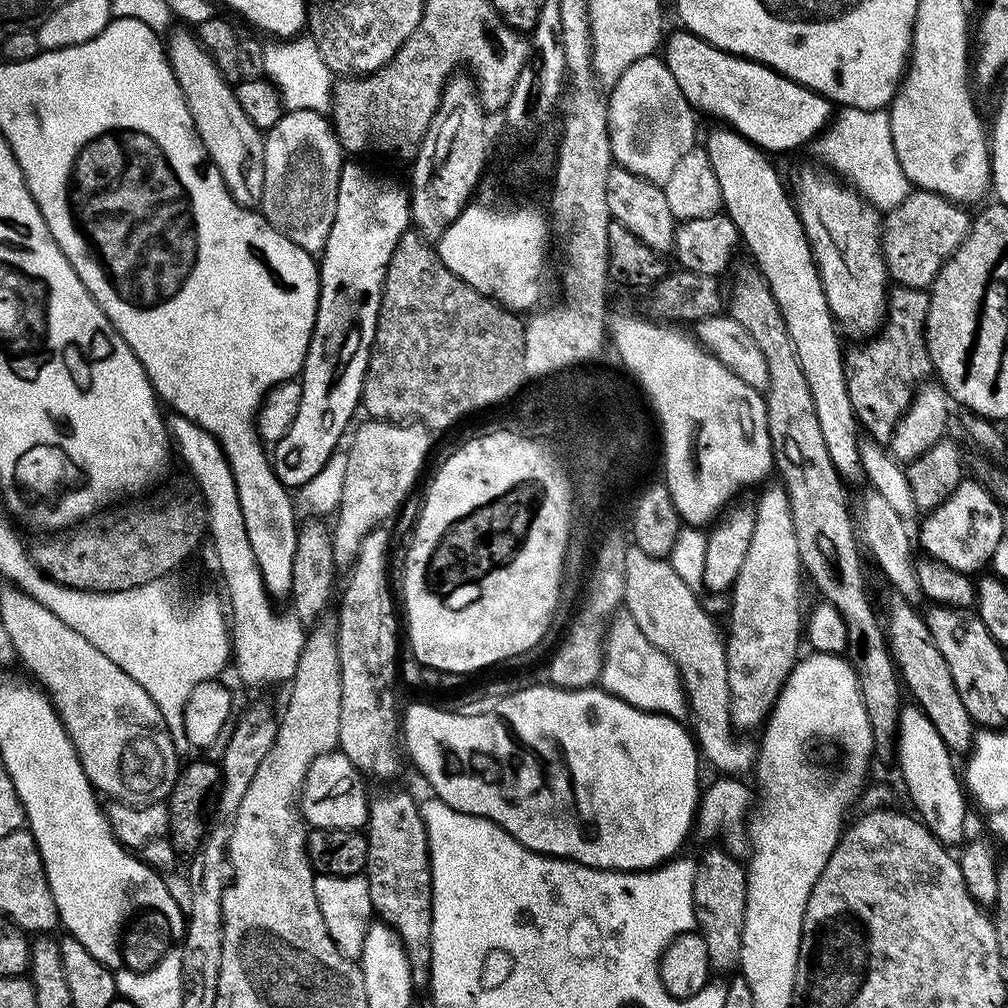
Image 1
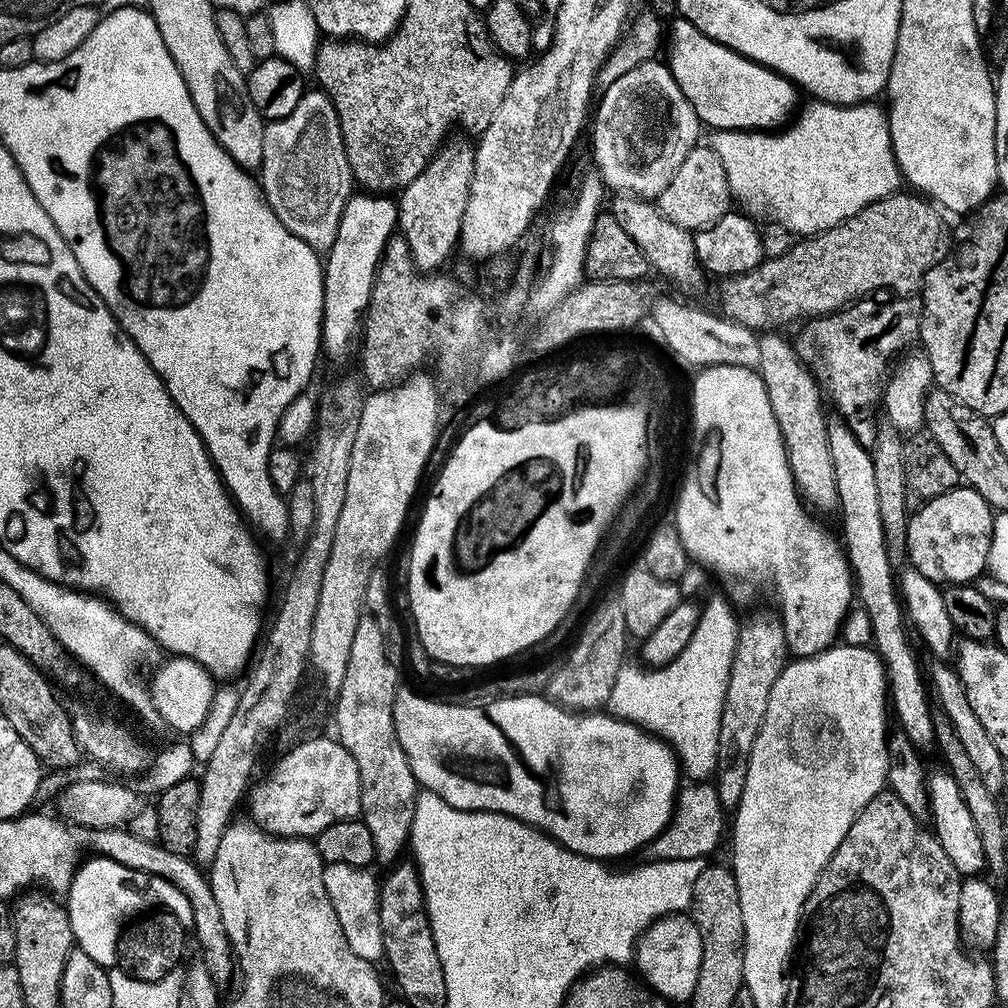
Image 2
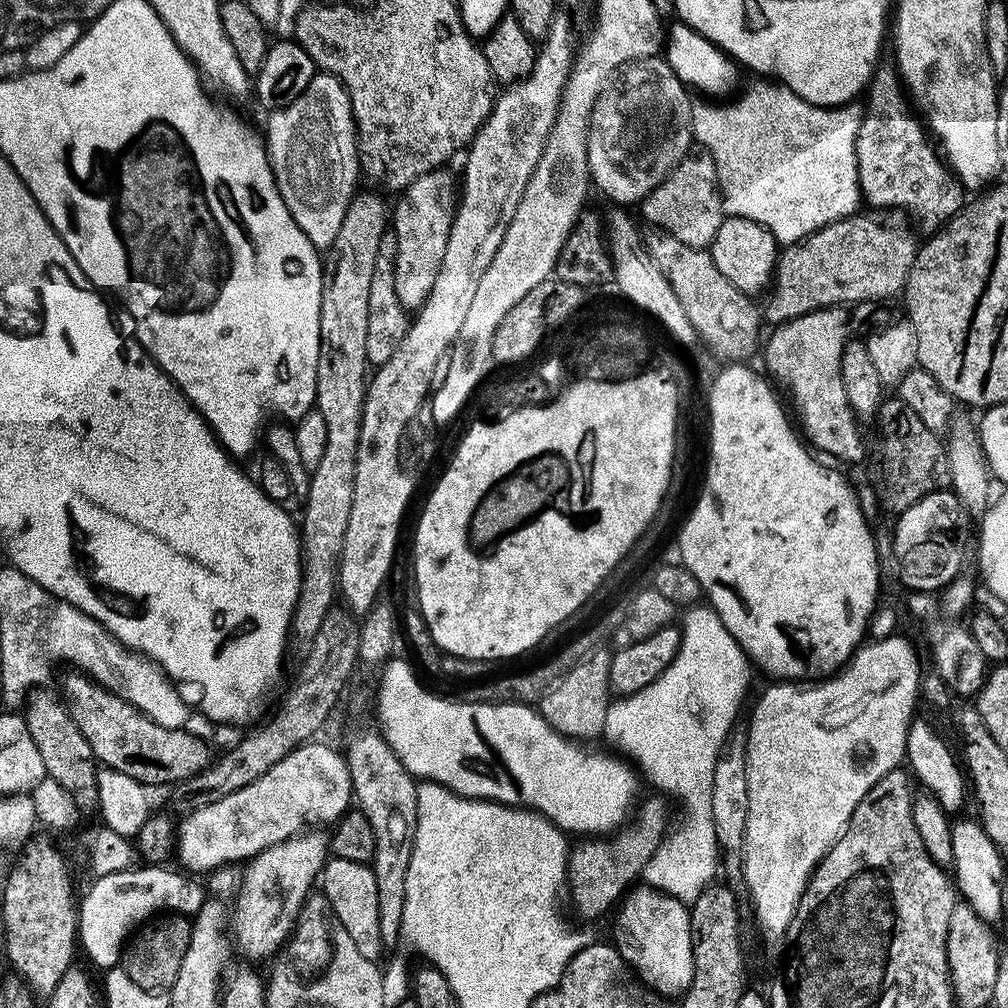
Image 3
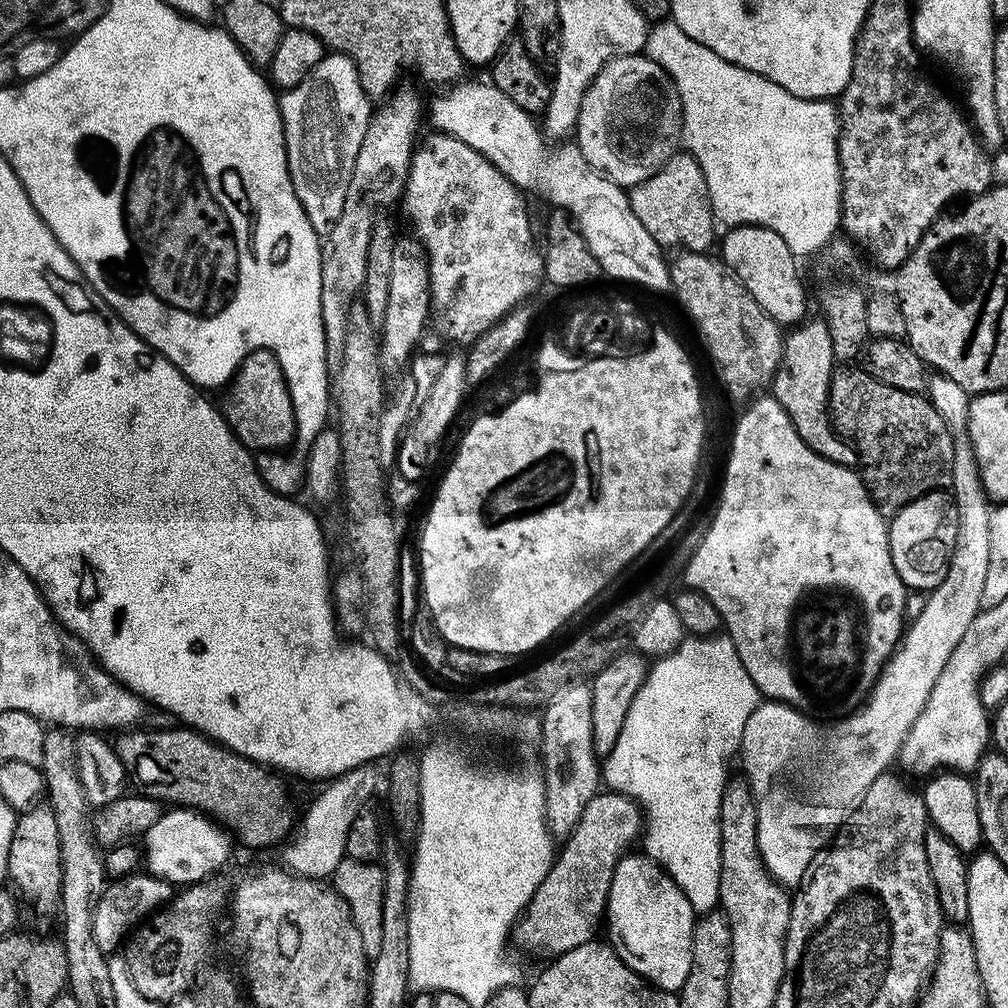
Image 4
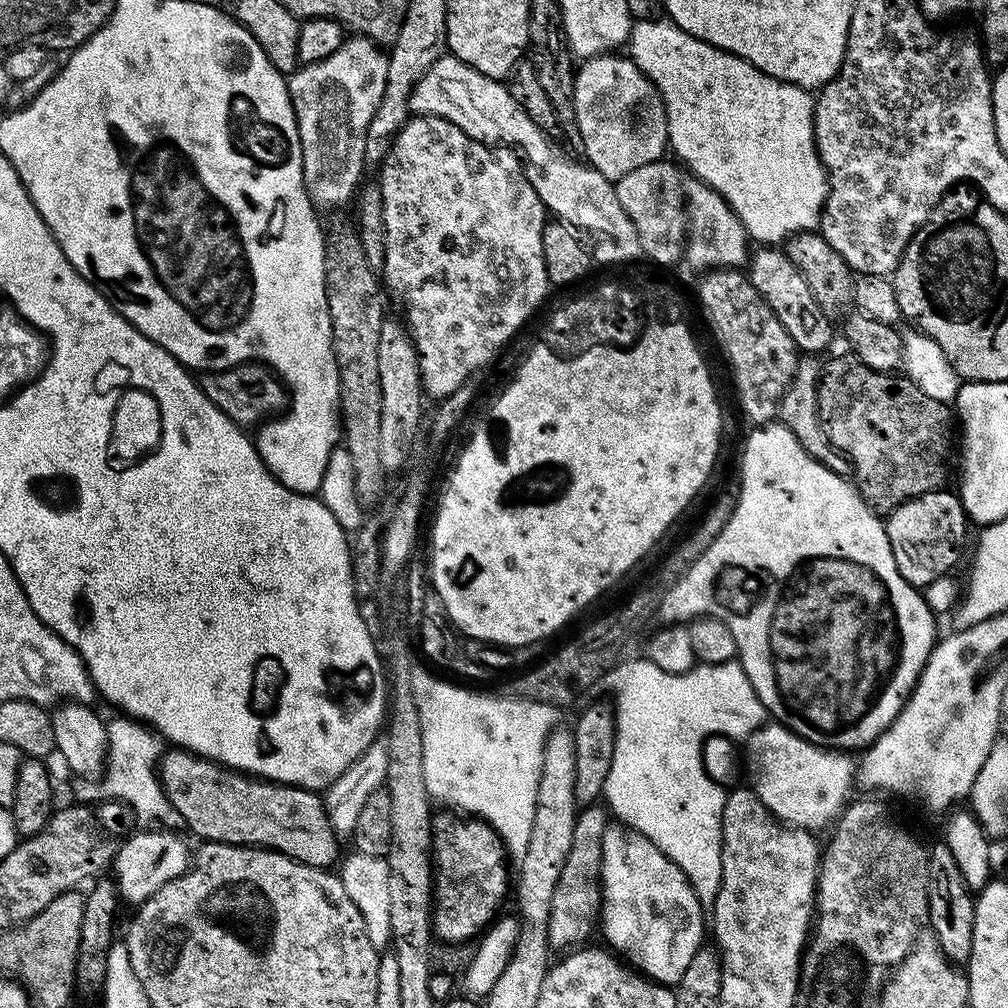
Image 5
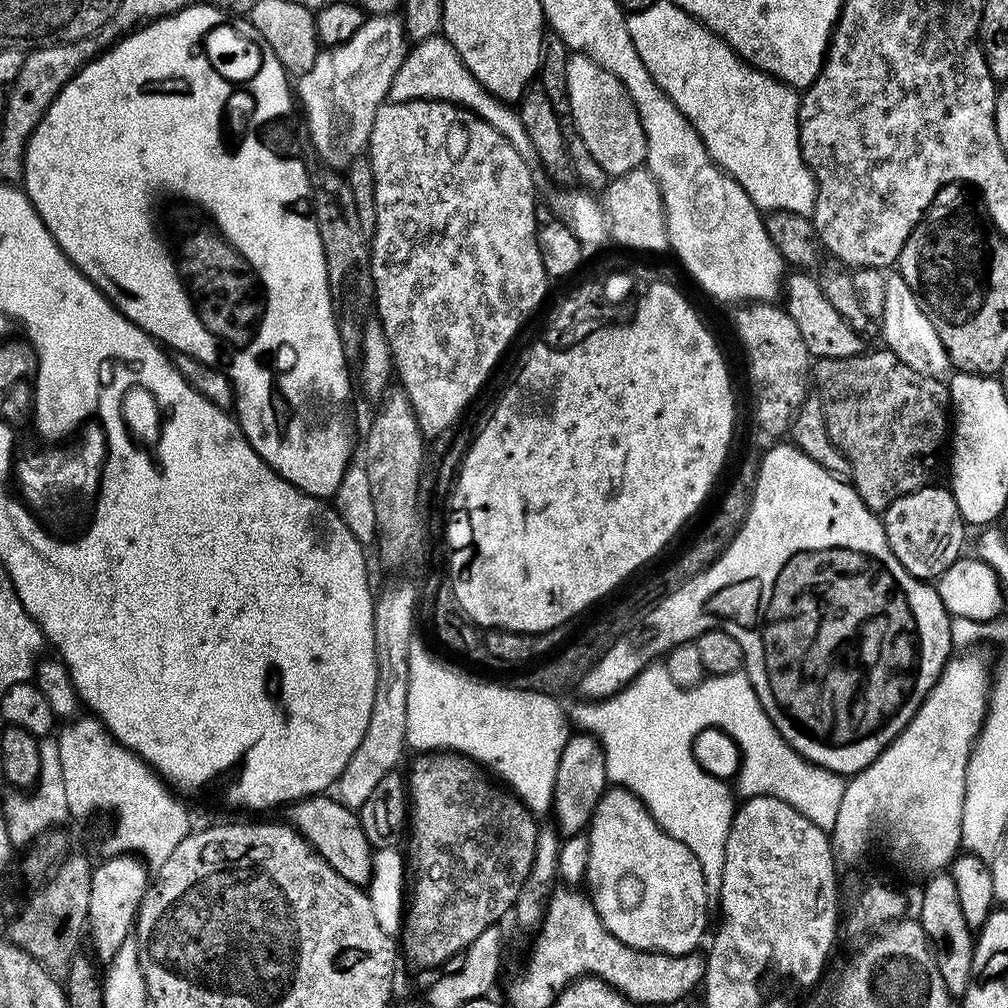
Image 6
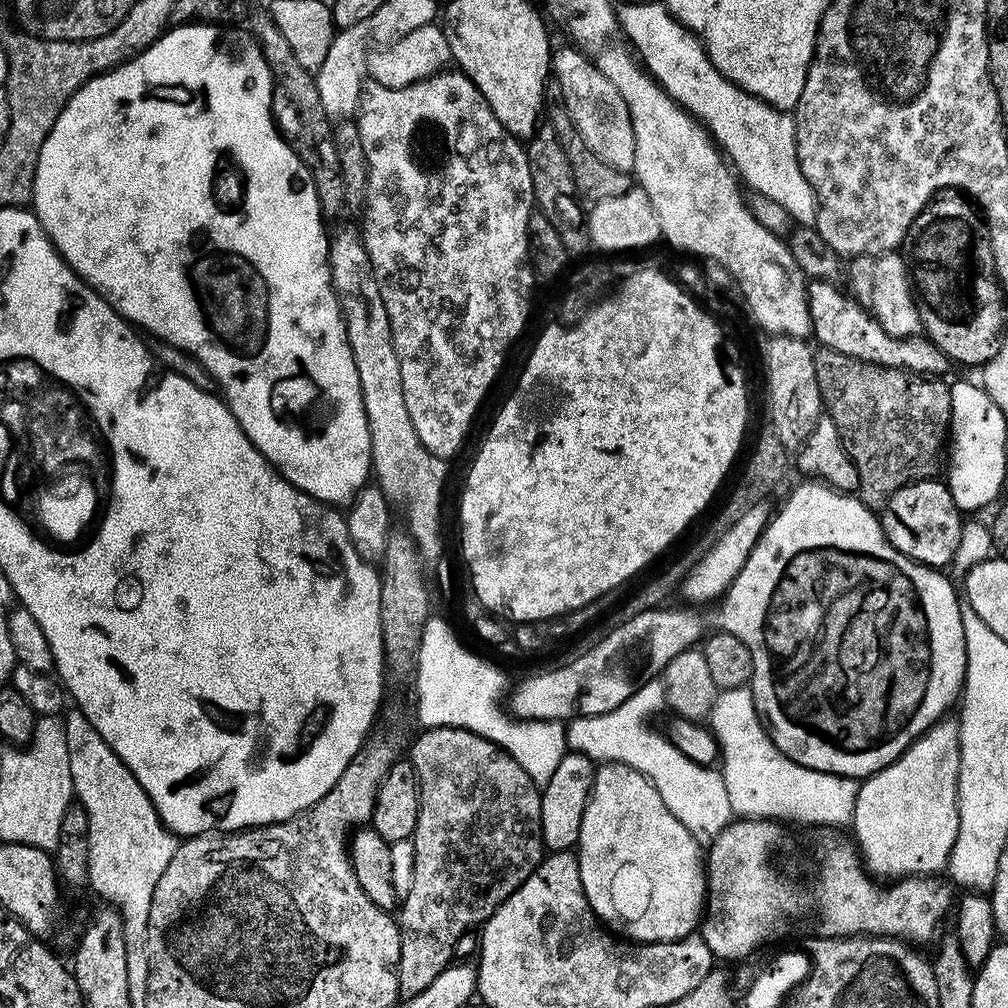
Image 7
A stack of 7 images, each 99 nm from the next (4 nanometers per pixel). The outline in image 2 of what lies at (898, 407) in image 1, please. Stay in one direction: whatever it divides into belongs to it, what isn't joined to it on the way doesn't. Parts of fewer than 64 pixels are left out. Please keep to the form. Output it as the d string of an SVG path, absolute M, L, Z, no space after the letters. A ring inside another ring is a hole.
M916 294L893 295L888 299L892 300L886 301L885 304L875 304L872 301L875 299L864 298L841 308L839 312L830 312L827 316L813 319L803 325L805 328L801 330L800 337L795 337L794 340L796 352L800 355L801 360L811 361L811 356L816 359L815 367L818 369L819 379L830 400L830 395L832 395L832 400L836 403L837 410L840 411L837 412L839 419L843 420L844 425L854 434L854 438L858 438L863 448L869 450L876 445L876 425L878 423L878 412L876 416L872 407L875 404L877 407L881 403L886 377L890 372L890 362L895 361L898 354L911 349L908 347L912 343L915 345L919 341L920 315L924 309L921 297Z

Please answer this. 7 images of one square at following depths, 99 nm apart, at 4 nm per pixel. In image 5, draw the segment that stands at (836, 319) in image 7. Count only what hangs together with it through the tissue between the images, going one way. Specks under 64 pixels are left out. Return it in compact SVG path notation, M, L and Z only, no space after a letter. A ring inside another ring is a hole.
M776 246L757 247L751 253L750 267L746 275L754 290L762 294L766 306L774 310L774 318L778 318L778 322L786 326L786 334L790 334L801 353L821 354L820 352L831 346L833 317L827 316L822 306L818 306L814 294L810 294L810 286L806 286L806 278L798 274L798 266L790 262L783 250Z

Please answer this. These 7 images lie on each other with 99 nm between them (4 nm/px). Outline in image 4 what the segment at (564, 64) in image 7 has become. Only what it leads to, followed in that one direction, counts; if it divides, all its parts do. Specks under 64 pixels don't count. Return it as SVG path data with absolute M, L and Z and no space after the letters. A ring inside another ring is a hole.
M647 54L634 56L615 56L598 70L594 82L582 98L581 112L578 114L574 131L574 143L580 153L590 162L594 170L601 172L610 182L620 188L630 190L636 184L646 182L681 147L680 131L682 130L682 106L678 98L678 90L672 77L658 62L654 62Z

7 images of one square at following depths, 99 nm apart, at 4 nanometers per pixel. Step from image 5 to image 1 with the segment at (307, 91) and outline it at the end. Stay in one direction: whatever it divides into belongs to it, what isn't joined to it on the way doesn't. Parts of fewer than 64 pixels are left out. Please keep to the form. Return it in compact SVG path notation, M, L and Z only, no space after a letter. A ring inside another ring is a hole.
M288 110L264 137L264 161L266 162L266 182L262 182L262 198L258 208L265 218L290 242L302 250L320 254L330 237L338 205L340 170L346 163L345 153L336 137L336 129L329 117L314 110Z

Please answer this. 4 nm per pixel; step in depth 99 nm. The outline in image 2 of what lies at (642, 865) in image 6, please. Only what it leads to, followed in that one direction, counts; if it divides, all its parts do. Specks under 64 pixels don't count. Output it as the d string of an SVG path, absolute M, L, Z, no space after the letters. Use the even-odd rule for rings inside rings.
M691 915L663 916L645 929L636 941L635 964L635 971L642 977L643 983L657 996L663 996L669 1002L691 1001L694 986L698 986L698 970L702 966L702 934L698 934L698 926Z

